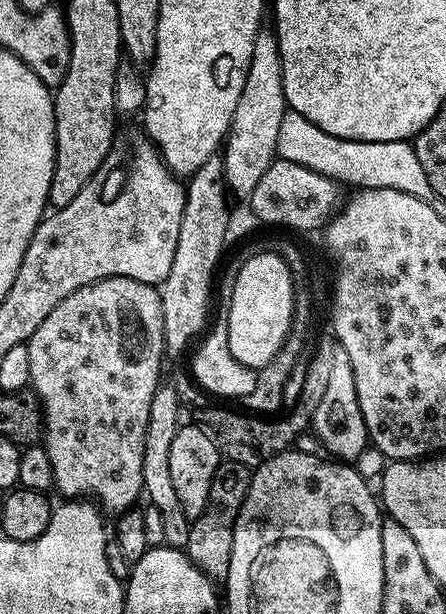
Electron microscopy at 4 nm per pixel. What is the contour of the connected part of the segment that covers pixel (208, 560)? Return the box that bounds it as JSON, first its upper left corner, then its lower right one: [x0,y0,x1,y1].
[183,459,253,578]

